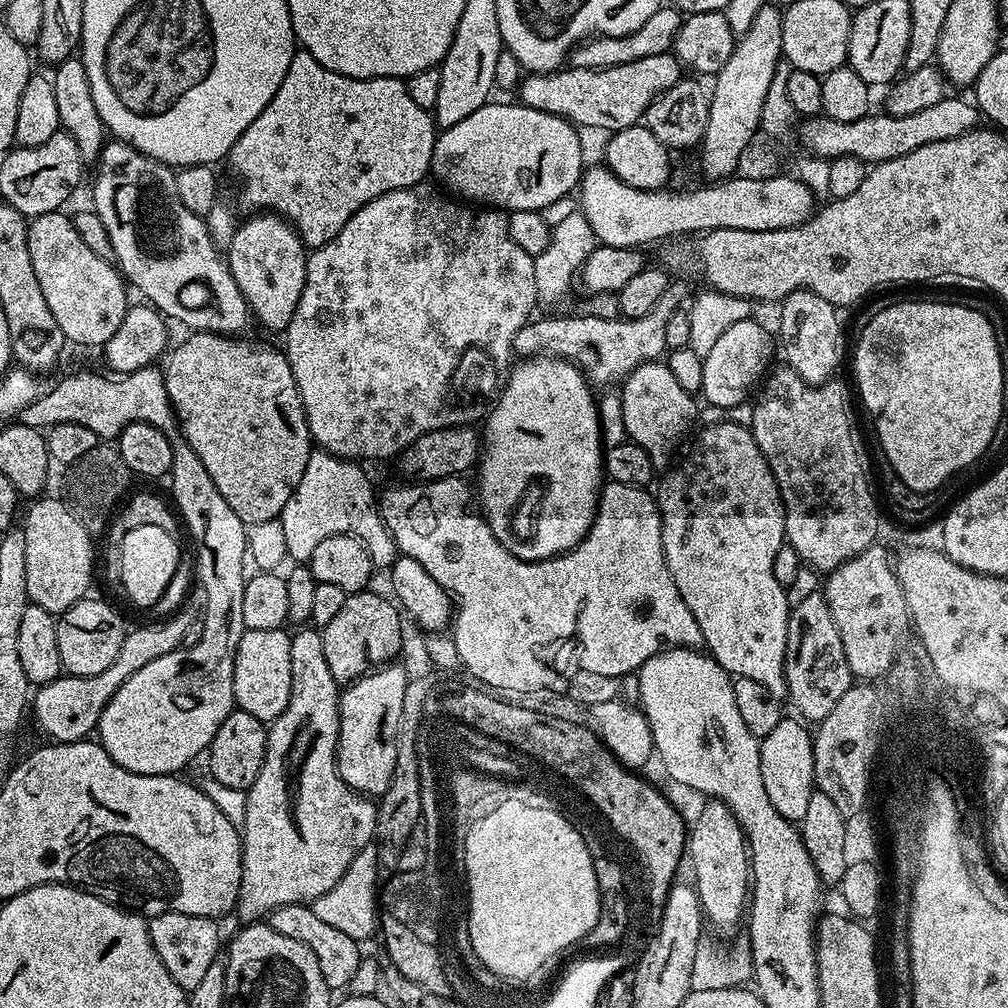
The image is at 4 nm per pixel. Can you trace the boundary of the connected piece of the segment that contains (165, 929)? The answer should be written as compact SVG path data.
M163 912L148 920L148 933L150 942L162 958L162 966L170 970L170 978L178 982L178 986L185 990L191 990L202 982L206 970L210 970L212 964L217 963L222 952L222 940L220 944L220 928L215 919L210 916L198 914L178 914L177 912Z

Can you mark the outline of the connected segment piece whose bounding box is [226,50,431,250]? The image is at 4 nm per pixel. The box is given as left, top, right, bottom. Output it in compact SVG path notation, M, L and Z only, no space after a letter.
M300 50L292 57L290 70L278 86L274 98L228 150L227 163L232 163L240 179L240 192L252 210L267 210L284 217L295 228L309 249L328 244L346 226L346 222L364 204L387 192L412 188L429 175L431 154L423 152L380 152L384 144L408 144L420 132L416 115L422 110L410 98L407 83L394 76L373 80L355 80L334 70L326 70L307 52Z

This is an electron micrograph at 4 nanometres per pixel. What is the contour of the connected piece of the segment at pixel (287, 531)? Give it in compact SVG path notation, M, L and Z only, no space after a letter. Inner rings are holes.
M323 450L311 453L304 471L299 473L297 488L290 492L289 501L278 512L289 561L307 562L314 554L314 546L318 546L322 538L344 534L344 496L360 492L360 482L370 479L369 473L356 464L359 463Z

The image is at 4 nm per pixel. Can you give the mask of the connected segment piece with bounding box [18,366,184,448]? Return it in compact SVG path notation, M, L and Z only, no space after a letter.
M149 366L121 375L116 380L107 380L92 372L78 372L74 376L66 376L58 381L48 393L37 395L30 406L26 406L18 414L19 423L47 430L53 424L74 422L86 426L86 430L94 430L101 441L112 442L119 437L120 431L131 424L149 424L162 432L169 440L170 446L178 446L184 434L176 419L176 411L168 401L166 382L163 371L159 367Z

